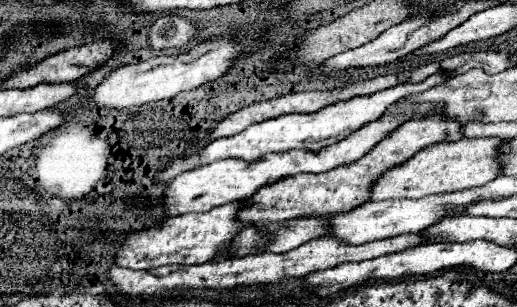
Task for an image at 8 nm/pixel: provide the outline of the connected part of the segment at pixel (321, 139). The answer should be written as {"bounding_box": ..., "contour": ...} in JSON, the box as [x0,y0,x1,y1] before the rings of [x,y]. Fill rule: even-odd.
{"bounding_box":[154,74,446,182],"contour":[[[432,74],[424,82],[418,82],[418,84],[404,82],[404,84],[398,84],[394,88],[370,94],[370,96],[356,96],[354,100],[346,100],[342,104],[326,106],[326,108],[322,108],[320,112],[314,112],[314,114],[288,114],[288,116],[280,116],[276,120],[266,120],[264,124],[254,124],[252,128],[246,128],[244,132],[240,132],[240,136],[228,136],[228,138],[214,140],[206,148],[202,148],[200,152],[194,152],[194,154],[188,154],[188,156],[172,160],[172,164],[164,166],[156,174],[154,182],[168,182],[168,180],[176,178],[178,174],[182,174],[186,170],[196,170],[200,166],[212,164],[214,160],[238,158],[238,160],[250,160],[252,162],[252,160],[260,160],[264,154],[284,152],[284,150],[292,150],[292,148],[306,148],[306,150],[314,150],[316,152],[316,150],[320,150],[324,146],[330,146],[330,144],[334,144],[334,142],[350,136],[362,124],[380,118],[386,112],[386,108],[392,106],[394,102],[398,102],[400,98],[416,94],[416,92],[424,92],[424,90],[428,90],[428,88],[444,82],[444,80],[446,80],[446,76]]]}

